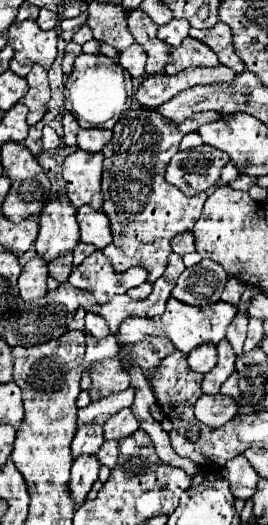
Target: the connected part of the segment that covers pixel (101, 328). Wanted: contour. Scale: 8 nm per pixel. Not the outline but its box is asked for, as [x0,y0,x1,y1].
[86,313,110,339]

